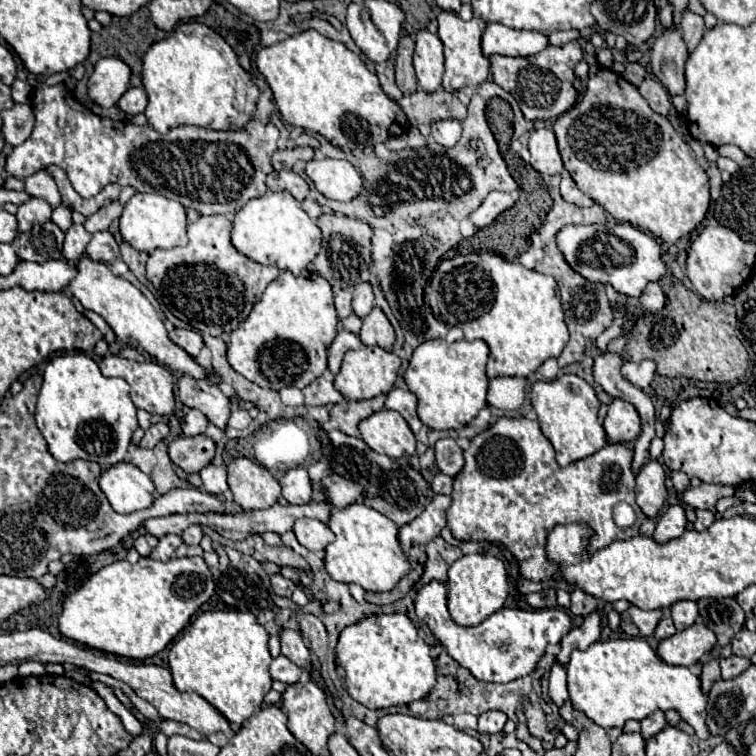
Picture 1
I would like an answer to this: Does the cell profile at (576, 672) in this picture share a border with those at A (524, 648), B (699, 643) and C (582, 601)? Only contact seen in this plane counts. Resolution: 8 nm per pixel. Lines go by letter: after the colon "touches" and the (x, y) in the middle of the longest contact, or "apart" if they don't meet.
A: apart
B: touches (667, 662)
C: apart

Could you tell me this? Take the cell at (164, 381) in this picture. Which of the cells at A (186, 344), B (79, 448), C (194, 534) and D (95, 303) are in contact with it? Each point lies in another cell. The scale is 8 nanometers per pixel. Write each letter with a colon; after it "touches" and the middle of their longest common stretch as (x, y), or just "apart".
A: apart
B: touches (120, 378)
C: apart
D: touches (161, 364)

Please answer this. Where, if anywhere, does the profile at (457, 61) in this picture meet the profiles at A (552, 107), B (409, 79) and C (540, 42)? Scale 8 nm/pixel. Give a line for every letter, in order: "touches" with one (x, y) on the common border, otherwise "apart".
A: touches (490, 65)
B: apart
C: touches (481, 42)

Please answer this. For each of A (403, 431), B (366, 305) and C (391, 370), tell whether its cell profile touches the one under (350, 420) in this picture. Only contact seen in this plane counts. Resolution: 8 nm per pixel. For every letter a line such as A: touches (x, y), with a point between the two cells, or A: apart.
A: touches (366, 418)
B: apart
C: touches (365, 398)

